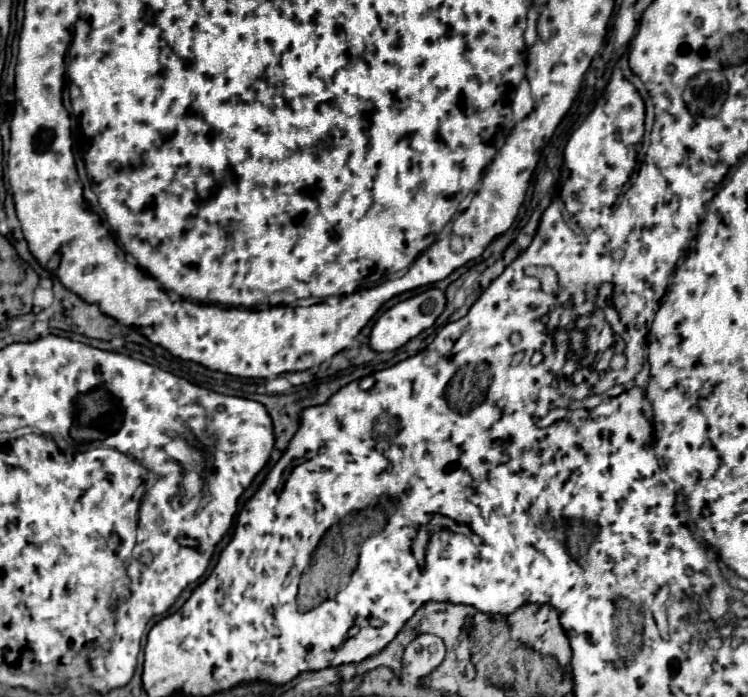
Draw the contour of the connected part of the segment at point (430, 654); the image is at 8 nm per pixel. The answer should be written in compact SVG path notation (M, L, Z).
M418 635L404 651L402 657L402 679L418 681L432 673L444 661L444 641L436 635Z

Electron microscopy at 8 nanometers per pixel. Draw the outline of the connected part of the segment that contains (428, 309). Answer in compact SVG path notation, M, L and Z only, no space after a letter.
M436 287L426 289L426 291L414 295L414 297L406 299L406 301L396 303L388 311L384 311L378 317L378 321L374 323L372 333L370 333L370 347L374 351L394 351L394 349L402 347L412 337L416 337L420 331L432 327L434 321L436 321L436 317L444 311L444 307L446 307L446 295L444 295L444 291L440 291Z

